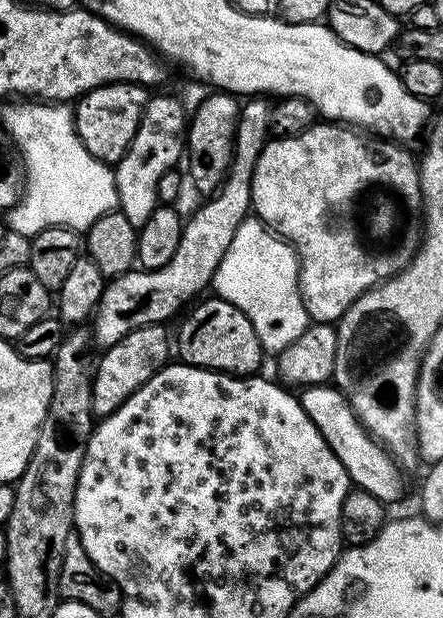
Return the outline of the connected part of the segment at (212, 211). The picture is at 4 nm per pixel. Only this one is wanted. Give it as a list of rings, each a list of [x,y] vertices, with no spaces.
[[[261,96],[250,97],[246,102],[240,107],[228,173],[215,193],[206,197],[206,202],[190,218],[184,219],[175,256],[171,256],[171,260],[158,270],[134,268],[106,281],[105,290],[91,315],[91,342],[94,347],[101,346],[102,351],[107,351],[119,344],[123,336],[139,328],[168,323],[172,314],[180,315],[181,306],[188,307],[189,300],[197,293],[200,295],[200,290],[212,283],[227,248],[231,248],[231,236],[235,236],[238,224],[250,213],[255,164],[271,138],[272,105]]]

